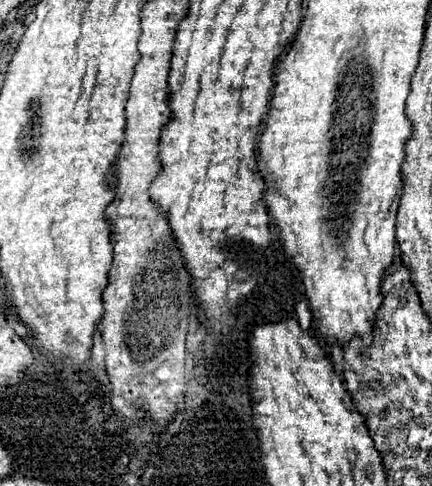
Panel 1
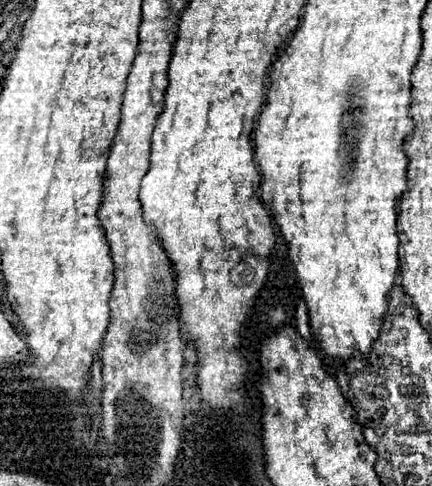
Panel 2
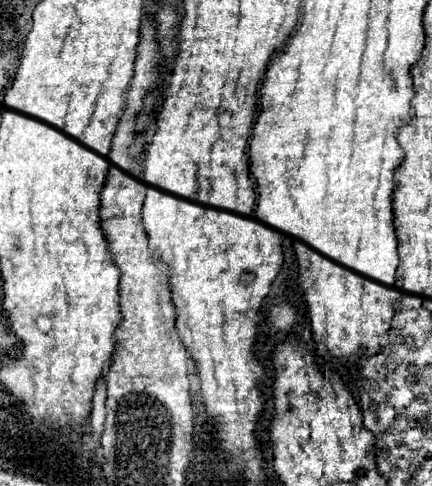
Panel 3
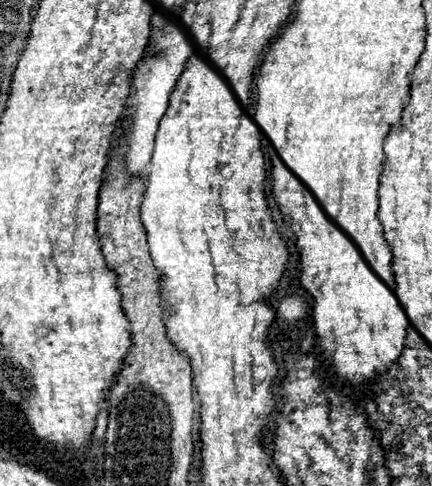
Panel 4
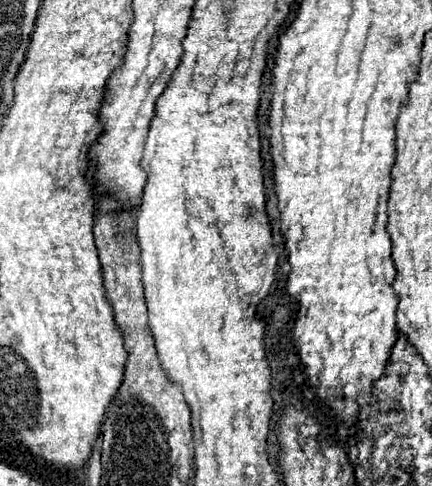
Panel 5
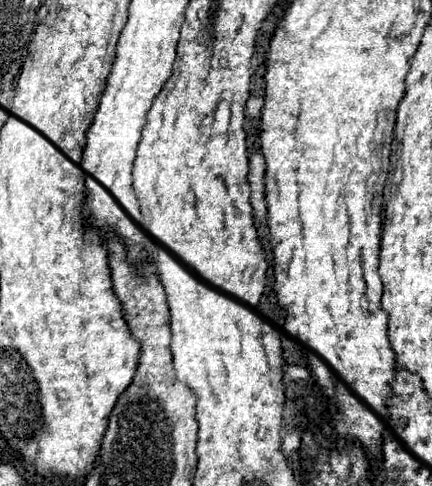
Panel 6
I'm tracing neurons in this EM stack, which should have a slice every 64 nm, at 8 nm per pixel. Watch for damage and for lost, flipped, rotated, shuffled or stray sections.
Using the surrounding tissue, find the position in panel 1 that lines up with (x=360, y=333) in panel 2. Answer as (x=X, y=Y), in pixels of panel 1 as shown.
(x=360, y=331)

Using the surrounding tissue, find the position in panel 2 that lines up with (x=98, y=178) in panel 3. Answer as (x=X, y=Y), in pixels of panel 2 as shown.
(x=93, y=179)

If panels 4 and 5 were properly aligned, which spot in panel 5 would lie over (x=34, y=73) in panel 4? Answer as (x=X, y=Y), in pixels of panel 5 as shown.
(x=32, y=80)

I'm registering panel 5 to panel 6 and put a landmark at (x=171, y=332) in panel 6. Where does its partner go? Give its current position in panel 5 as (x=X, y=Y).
(x=157, y=350)

